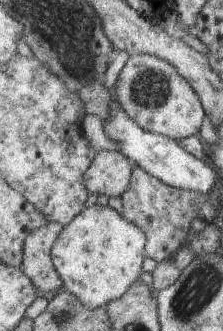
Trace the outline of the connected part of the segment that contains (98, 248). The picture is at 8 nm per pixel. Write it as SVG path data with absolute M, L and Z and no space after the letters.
M95 205L86 208L64 227L52 250L64 289L90 308L106 306L122 297L136 280L145 276L142 263L147 257L147 238L138 224L128 221L112 207Z

